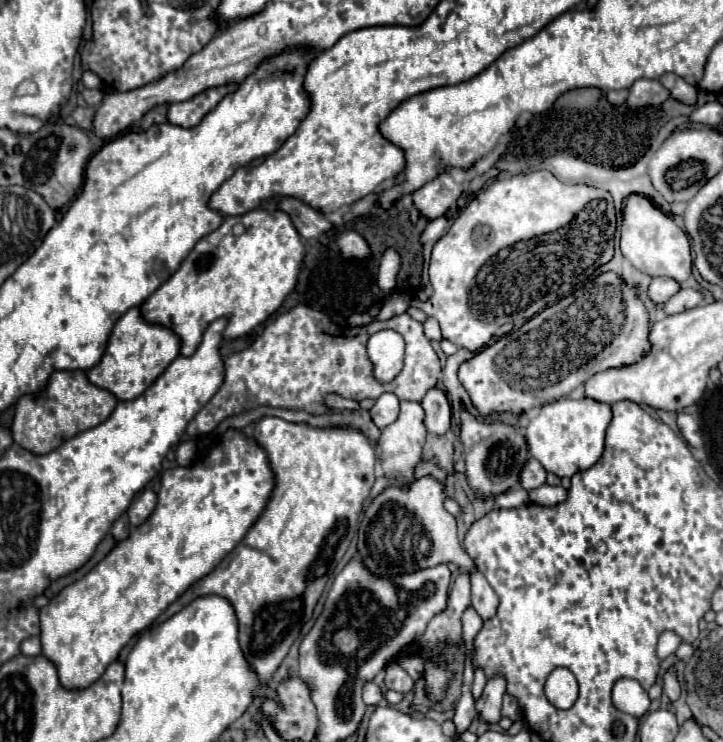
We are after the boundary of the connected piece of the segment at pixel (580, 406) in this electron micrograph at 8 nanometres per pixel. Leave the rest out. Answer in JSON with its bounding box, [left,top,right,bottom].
[525,384,611,477]

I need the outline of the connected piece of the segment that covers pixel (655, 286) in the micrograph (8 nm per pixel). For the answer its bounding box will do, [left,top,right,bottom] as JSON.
[649,277,679,303]

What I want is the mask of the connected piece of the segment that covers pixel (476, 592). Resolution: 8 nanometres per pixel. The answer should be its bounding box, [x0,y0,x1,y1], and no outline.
[471,571,499,619]

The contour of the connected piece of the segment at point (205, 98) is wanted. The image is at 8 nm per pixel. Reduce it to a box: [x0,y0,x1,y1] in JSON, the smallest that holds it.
[167,83,237,129]

